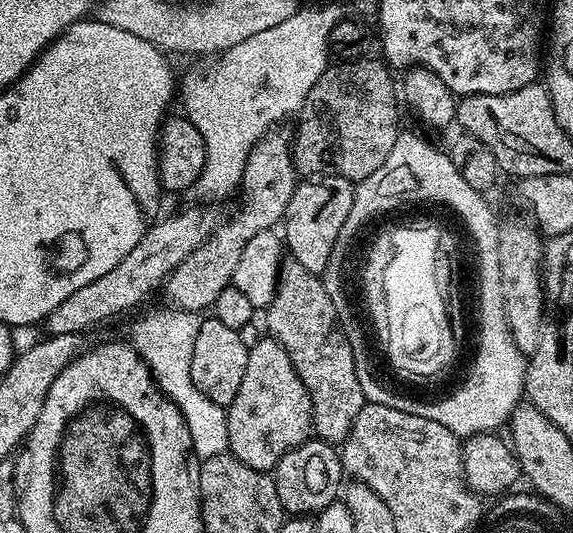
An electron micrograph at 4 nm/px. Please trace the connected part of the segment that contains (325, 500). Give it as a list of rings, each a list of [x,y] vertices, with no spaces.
[[[309,438],[301,446],[289,450],[289,454],[285,454],[281,462],[277,462],[273,470],[273,479],[284,513],[310,517],[340,499],[341,489],[345,484],[345,473],[336,445],[318,438]]]

